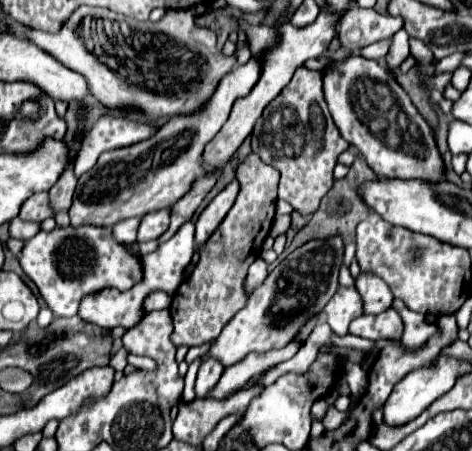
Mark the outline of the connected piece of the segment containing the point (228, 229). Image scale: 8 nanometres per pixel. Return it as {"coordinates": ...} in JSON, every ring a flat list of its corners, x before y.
{"coordinates":[[252,152,238,166,236,178,240,180,242,192,238,194,222,224,214,230,210,240,198,248,200,260,194,272,180,284,172,298,172,342,176,346,200,346,214,340,214,336,218,336,218,332,222,332,222,328,226,326,226,320,230,320,230,316,234,316,234,312,238,312,248,300,242,284,250,264,258,258,262,244,270,232,276,210,280,172,274,170,270,164,262,162,260,156]]}

